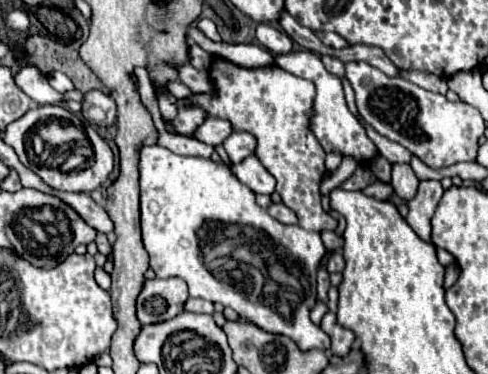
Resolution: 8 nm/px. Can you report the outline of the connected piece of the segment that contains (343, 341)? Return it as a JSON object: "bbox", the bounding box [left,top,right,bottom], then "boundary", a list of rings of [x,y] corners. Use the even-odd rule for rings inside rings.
{"bbox":[320,312,354,354],"boundary":[[[326,312],[322,318],[320,328],[330,336],[332,340],[332,352],[334,354],[346,354],[346,350],[350,350],[352,342],[354,342],[354,334],[346,328],[342,328],[336,322],[336,314],[334,312]]]}

